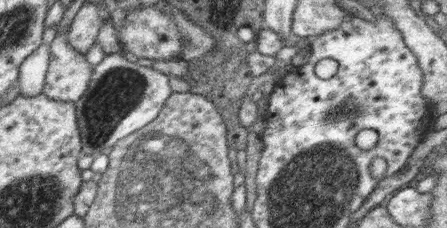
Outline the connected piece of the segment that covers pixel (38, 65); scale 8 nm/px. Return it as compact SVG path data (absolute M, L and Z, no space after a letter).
M43 43L20 64L19 78L17 79L20 95L36 97L36 95L43 94L50 56L50 45Z

